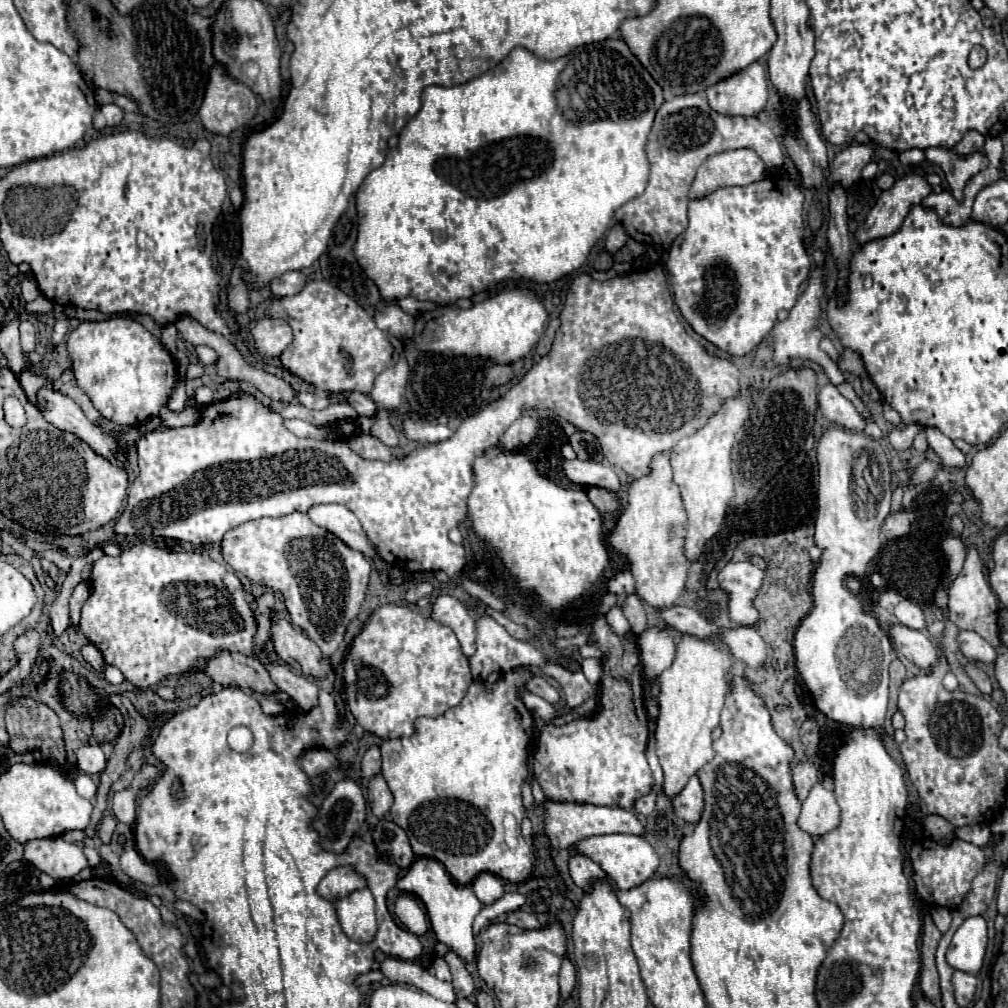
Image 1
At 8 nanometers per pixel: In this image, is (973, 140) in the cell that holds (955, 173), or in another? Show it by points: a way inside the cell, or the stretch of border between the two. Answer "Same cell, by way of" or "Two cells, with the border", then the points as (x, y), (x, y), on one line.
Two cells, with the border (954, 148), (955, 152), (961, 156), (969, 155), (970, 153), (973, 153), (974, 151), (981, 149)

